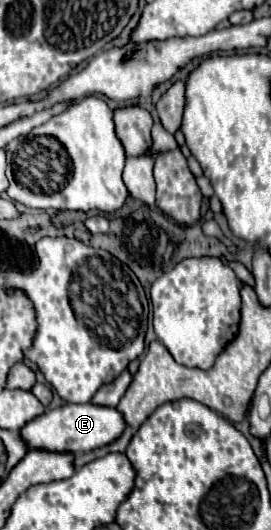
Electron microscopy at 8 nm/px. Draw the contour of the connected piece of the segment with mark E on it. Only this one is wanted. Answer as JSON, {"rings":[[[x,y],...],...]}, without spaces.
{"rings":[[[92,402],[88,404],[64,404],[60,408],[48,410],[42,416],[34,418],[28,422],[20,434],[26,440],[28,446],[34,448],[46,448],[46,450],[66,450],[66,452],[86,452],[94,448],[102,448],[110,442],[114,442],[122,432],[126,424],[122,420],[122,412],[118,408],[106,408],[106,406],[96,406]]]}

